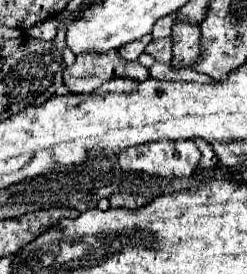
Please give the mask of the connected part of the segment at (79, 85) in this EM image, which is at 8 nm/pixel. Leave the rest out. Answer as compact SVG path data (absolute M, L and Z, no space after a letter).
M111 50L109 54L79 54L75 64L63 72L63 80L73 94L93 92L113 76L147 80L149 70L139 62L125 62L119 50Z

